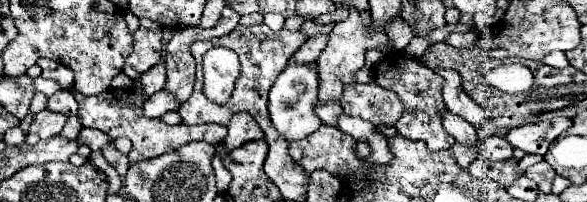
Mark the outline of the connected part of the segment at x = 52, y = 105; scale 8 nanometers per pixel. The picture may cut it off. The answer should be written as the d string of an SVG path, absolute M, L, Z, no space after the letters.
M59 90L49 98L47 108L53 110L53 112L63 112L67 116L73 116L79 110L79 104L77 104L75 96L69 90Z

